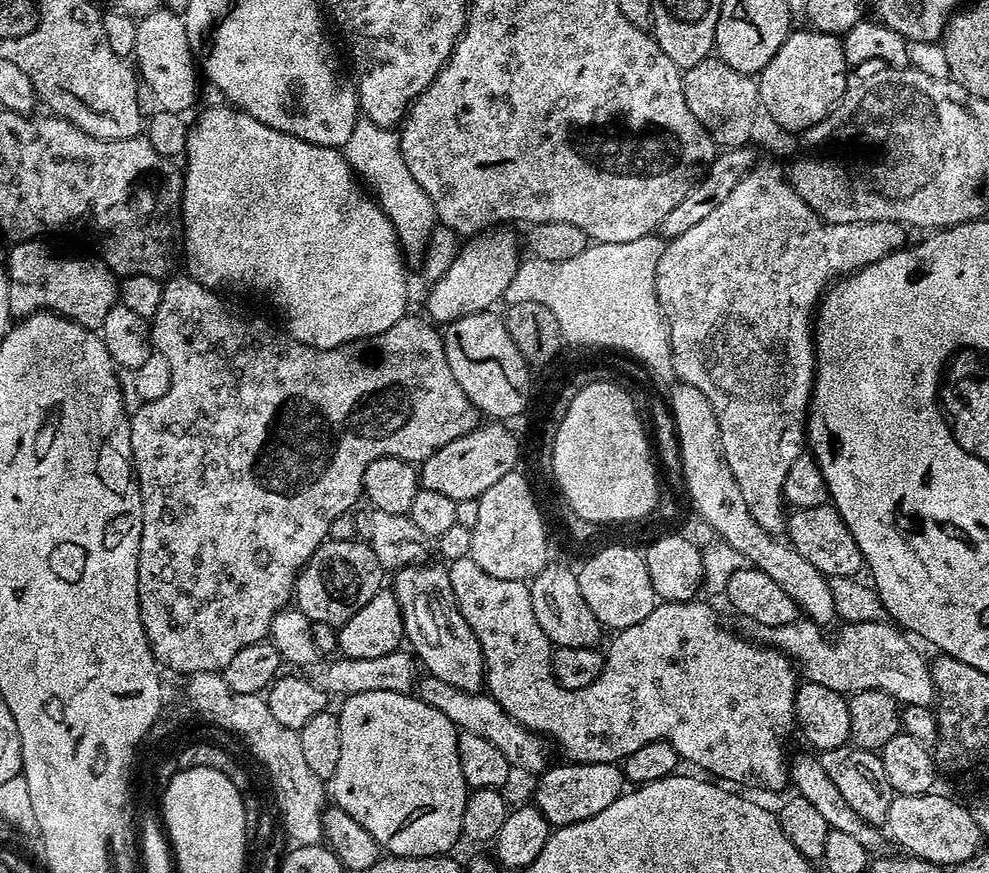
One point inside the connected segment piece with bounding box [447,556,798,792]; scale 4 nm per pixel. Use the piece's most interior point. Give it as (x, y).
(726, 704)

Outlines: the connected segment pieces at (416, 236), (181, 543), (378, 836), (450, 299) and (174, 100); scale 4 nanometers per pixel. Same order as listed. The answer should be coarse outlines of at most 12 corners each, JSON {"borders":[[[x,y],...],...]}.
{"borders":[[[362,116],[342,151],[421,261],[438,221],[399,135]],[[187,274],[128,426],[157,665],[271,633],[482,420],[437,325],[311,348]],[[406,692],[338,709],[330,781],[390,856],[443,856],[468,784],[456,725]],[[500,226],[459,245],[429,287],[427,315],[447,326],[489,311],[522,259]],[[181,13],[138,20],[134,64],[161,109],[197,103]]]}

